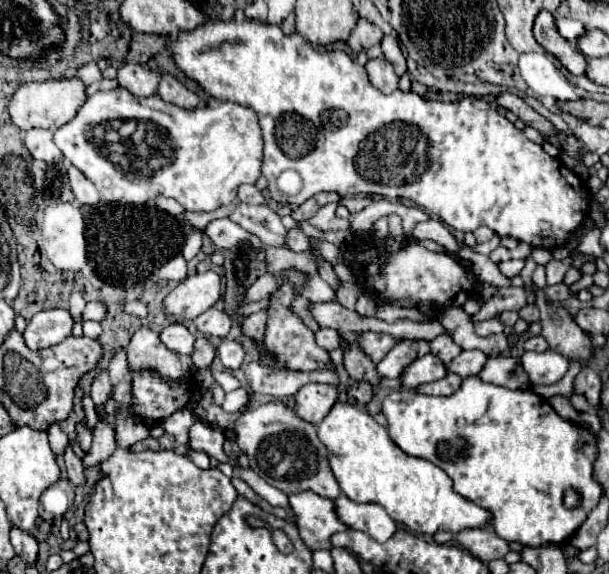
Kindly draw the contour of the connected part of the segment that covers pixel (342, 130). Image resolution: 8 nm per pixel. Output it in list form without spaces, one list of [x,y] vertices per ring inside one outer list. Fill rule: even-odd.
[[[231,18],[231,20],[216,19],[212,22],[205,22],[201,26],[197,26],[191,32],[179,32],[175,38],[171,38],[167,42],[167,48],[175,60],[175,64],[185,72],[187,78],[191,78],[193,82],[199,84],[201,90],[205,90],[209,96],[217,98],[217,100],[229,100],[229,102],[237,102],[241,106],[251,108],[257,118],[259,118],[259,126],[261,126],[261,134],[263,134],[263,166],[261,166],[261,174],[267,178],[269,186],[269,194],[273,200],[281,202],[281,204],[303,204],[305,200],[309,200],[311,196],[319,194],[319,192],[337,192],[339,196],[355,196],[355,194],[371,194],[371,196],[381,196],[381,198],[411,198],[415,204],[423,206],[427,212],[437,214],[445,224],[453,226],[455,230],[461,232],[473,232],[479,226],[489,226],[493,232],[497,232],[499,236],[511,236],[519,242],[529,244],[531,248],[545,248],[545,250],[555,250],[555,248],[563,248],[573,236],[575,230],[581,226],[583,218],[587,216],[589,210],[589,194],[583,200],[581,196],[581,180],[575,172],[571,172],[559,158],[549,156],[539,144],[527,140],[523,136],[521,130],[517,130],[505,116],[497,114],[497,110],[491,110],[487,102],[477,100],[477,98],[463,98],[461,102],[455,104],[447,104],[447,102],[431,102],[425,100],[421,96],[417,96],[415,92],[401,92],[395,90],[391,94],[383,94],[381,90],[373,88],[371,82],[367,80],[365,68],[355,64],[351,57],[342,51],[337,50],[317,50],[313,46],[309,46],[307,42],[303,42],[303,38],[295,32],[295,34],[283,34],[283,30],[277,24],[263,24],[259,20],[239,20],[239,18]],[[201,34],[207,34],[209,38],[201,38]],[[283,170],[297,170],[303,178],[303,188],[299,190],[299,194],[295,196],[287,196],[283,192],[279,192],[277,188],[277,176]]]

